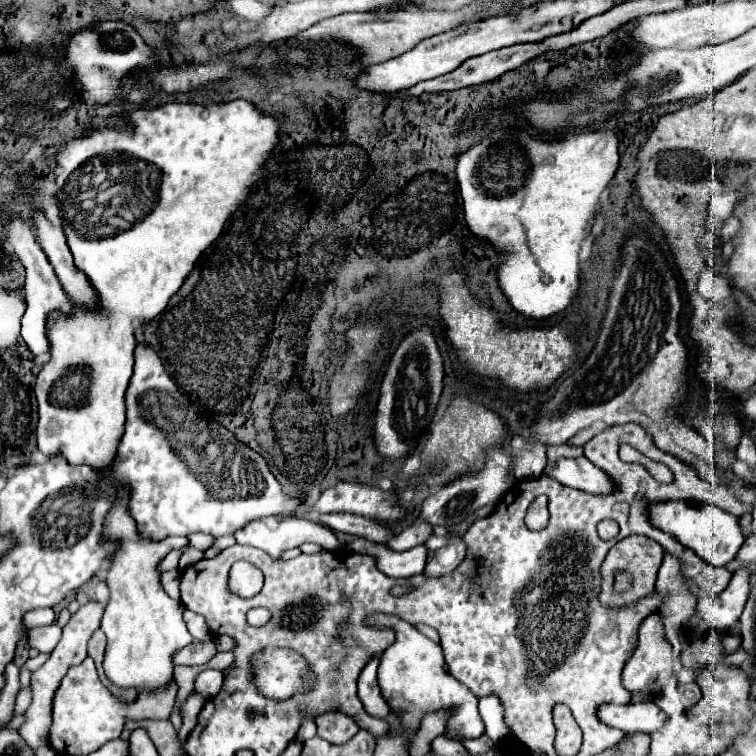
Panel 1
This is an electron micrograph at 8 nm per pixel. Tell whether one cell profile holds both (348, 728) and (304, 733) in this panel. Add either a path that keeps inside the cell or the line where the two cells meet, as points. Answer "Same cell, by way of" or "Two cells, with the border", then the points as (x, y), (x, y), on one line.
Two cells, with the border (316, 716), (316, 736)

